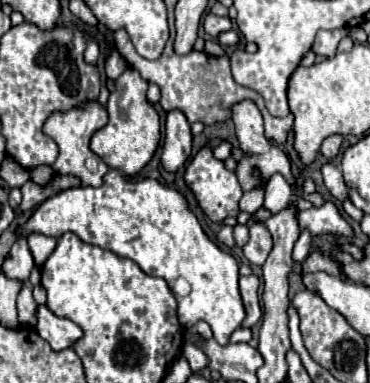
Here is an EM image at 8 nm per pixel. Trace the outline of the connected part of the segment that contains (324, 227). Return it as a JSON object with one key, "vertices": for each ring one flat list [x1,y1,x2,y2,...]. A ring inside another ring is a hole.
{"vertices":[[330,201,318,209,300,211,298,223,300,223,300,227,310,229,312,235,324,235,324,233,336,233,336,235,344,235,344,237,352,235,350,225,340,217,336,205]]}

